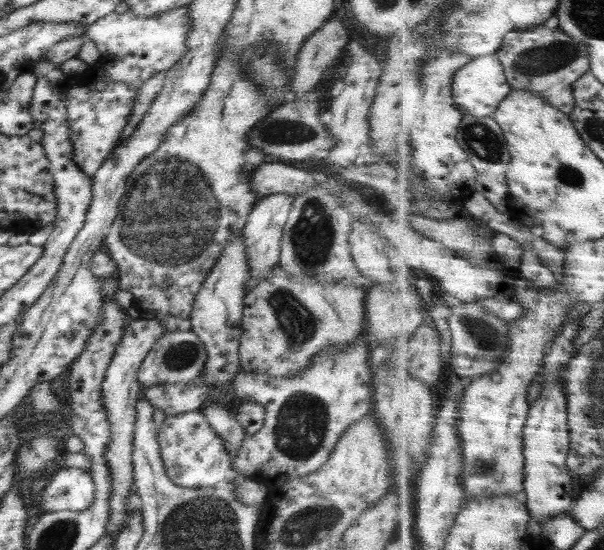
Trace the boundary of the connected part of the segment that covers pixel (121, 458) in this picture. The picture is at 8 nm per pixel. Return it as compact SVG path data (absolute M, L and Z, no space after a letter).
M155 317L130 319L129 326L124 327L120 342L114 349L110 366L104 374L104 382L101 384L103 405L108 417L109 443L105 452L105 459L111 472L111 495L109 496L110 518L106 523L105 534L117 534L125 526L126 505L131 495L133 486L133 438L135 431L136 403L142 396L143 387L138 383L138 370L152 348L152 345L168 331Z

